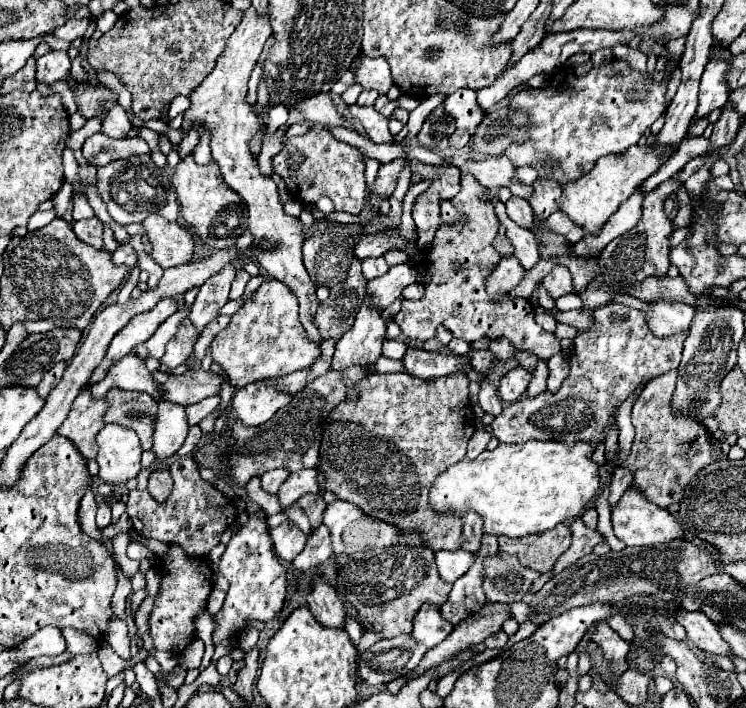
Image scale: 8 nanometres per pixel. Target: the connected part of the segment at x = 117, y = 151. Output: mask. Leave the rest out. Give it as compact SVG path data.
M98 132L90 136L84 146L82 146L84 158L94 164L94 166L104 166L112 160L120 158L130 158L130 156L140 156L140 154L150 154L150 146L140 138L122 138L122 140L112 140L106 138L106 134Z

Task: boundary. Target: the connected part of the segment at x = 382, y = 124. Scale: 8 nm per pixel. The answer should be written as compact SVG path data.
M354 104L354 106L350 106L350 112L352 112L352 116L356 116L362 122L362 126L372 142L376 142L376 144L394 142L394 136L388 130L388 118L378 114L372 106L364 108L364 106Z

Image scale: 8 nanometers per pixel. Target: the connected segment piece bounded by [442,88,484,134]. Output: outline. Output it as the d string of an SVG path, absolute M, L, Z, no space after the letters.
M456 90L454 94L450 94L444 102L442 108L446 112L452 112L452 118L456 120L458 128L466 128L470 134L474 134L476 126L482 122L484 112L478 110L478 102L476 102L476 92L474 90Z

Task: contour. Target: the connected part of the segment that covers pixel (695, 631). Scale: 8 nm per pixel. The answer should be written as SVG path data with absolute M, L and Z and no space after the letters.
M678 608L674 612L674 618L678 624L684 626L688 640L698 646L704 652L714 652L714 654L724 654L730 656L730 646L722 640L718 626L714 622L710 622L710 618L706 618L706 614L702 612L688 612Z

